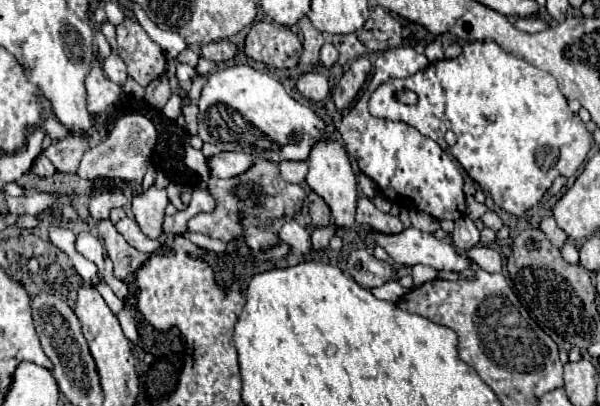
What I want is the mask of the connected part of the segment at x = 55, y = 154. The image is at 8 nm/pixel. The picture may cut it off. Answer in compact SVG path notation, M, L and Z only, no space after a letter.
M71 134L71 136L65 136L65 140L57 140L55 144L51 144L45 150L45 156L53 162L57 172L73 174L73 172L77 172L81 156L85 154L87 148L89 148L87 138Z

